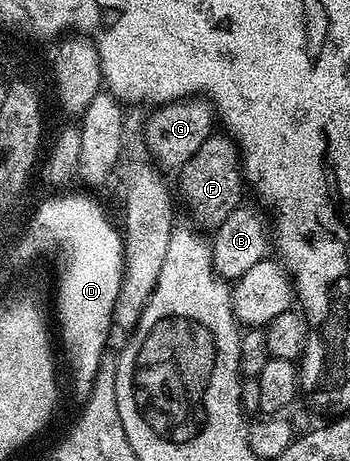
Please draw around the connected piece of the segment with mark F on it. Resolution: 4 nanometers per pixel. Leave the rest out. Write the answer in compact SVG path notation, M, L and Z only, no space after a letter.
M213 132L179 169L178 177L180 197L201 230L215 231L226 220L226 215L230 215L230 211L234 211L245 200L246 178L240 163L240 150L236 148L235 141L223 132Z

